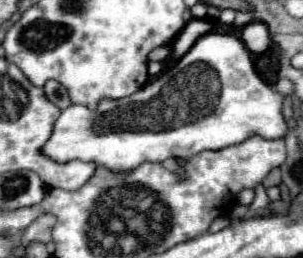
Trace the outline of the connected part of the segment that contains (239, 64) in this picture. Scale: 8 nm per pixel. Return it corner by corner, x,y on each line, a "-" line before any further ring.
211,32
201,36
193,48
181,60
173,62
173,66
159,78
147,82
141,92
135,92
125,100
101,100
97,110
89,110
79,104
65,108
55,124
53,136
45,144
45,154
57,162
69,162
75,158
85,162
93,160
115,172
133,170
143,160
187,160
201,150
219,150
229,144
239,144
251,134
259,134
269,140
285,136
287,124
281,114
281,104
283,96
265,84
257,72
253,72
253,62
245,44
237,36

